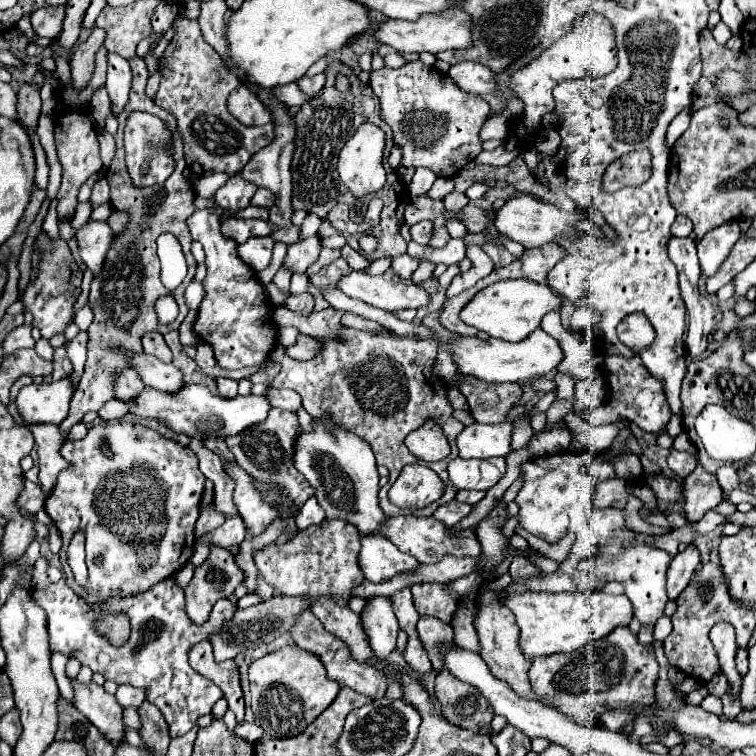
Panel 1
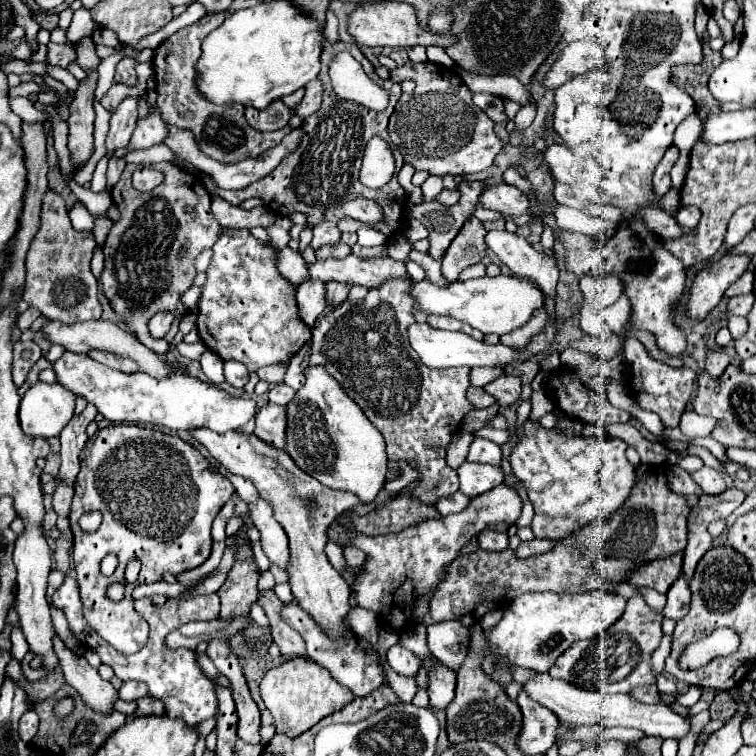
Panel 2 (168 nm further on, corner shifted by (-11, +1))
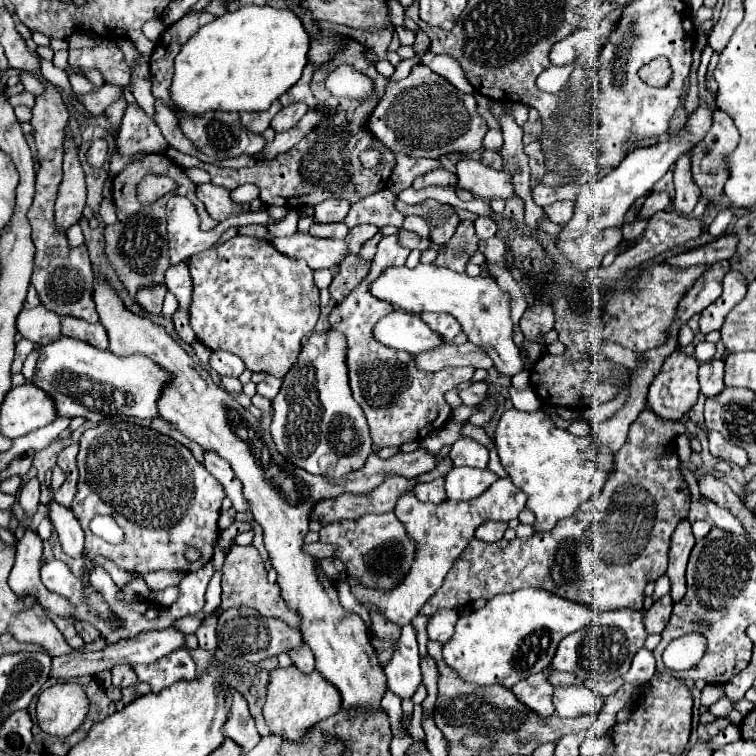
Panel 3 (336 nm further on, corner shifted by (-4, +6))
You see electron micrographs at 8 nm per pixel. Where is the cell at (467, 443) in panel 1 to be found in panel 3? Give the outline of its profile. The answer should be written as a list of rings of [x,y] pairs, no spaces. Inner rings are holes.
[[[460,437],[452,445],[450,457],[454,461],[454,467],[468,465],[468,467],[484,469],[488,465],[488,449],[482,443],[474,441],[474,439],[468,439],[468,437]]]

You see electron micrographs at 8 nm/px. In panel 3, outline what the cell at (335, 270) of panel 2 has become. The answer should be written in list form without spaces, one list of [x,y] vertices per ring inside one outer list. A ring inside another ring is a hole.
[[[296,233],[292,237],[278,237],[272,245],[286,257],[304,259],[310,269],[332,269],[348,257],[348,245],[340,239],[316,239]]]

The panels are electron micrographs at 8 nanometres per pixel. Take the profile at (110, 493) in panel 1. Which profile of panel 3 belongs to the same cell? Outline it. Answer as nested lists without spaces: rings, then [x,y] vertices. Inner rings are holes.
[[[112,423],[112,425],[96,425],[88,431],[84,431],[82,439],[80,439],[80,453],[76,457],[76,465],[78,465],[78,491],[76,497],[72,501],[72,513],[76,515],[76,519],[80,521],[84,533],[86,533],[86,545],[84,545],[84,575],[82,575],[82,585],[84,585],[84,603],[88,605],[88,609],[100,617],[102,621],[120,621],[114,613],[110,613],[108,603],[104,601],[102,593],[96,591],[98,599],[92,599],[92,585],[88,583],[90,571],[96,565],[98,557],[106,557],[110,561],[114,561],[120,569],[124,571],[132,571],[132,573],[150,573],[150,571],[196,571],[200,569],[204,563],[208,563],[212,559],[212,543],[218,537],[218,511],[222,505],[224,495],[224,487],[212,479],[212,475],[206,471],[206,467],[202,463],[198,463],[194,459],[194,455],[190,453],[188,447],[184,447],[182,443],[174,441],[168,435],[162,435],[154,429],[142,427],[142,425],[134,425],[134,423]],[[96,515],[110,515],[122,529],[126,535],[126,541],[122,545],[108,545],[104,543],[104,539],[96,537],[90,529],[88,523],[92,517]],[[194,547],[200,551],[200,559],[198,561],[188,561],[186,559],[186,551]]]

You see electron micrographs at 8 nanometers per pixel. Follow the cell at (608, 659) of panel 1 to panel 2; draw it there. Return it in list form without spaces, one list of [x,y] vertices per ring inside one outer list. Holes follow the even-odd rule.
[[[633,596],[627,600],[627,608],[619,618],[619,624],[607,628],[607,632],[603,632],[603,636],[597,640],[577,640],[571,644],[571,648],[567,648],[557,658],[549,674],[585,690],[599,690],[617,680],[617,692],[625,694],[635,686],[653,684],[655,680],[651,672],[651,654],[663,638],[661,622],[663,616],[659,612],[651,610],[641,596]]]

